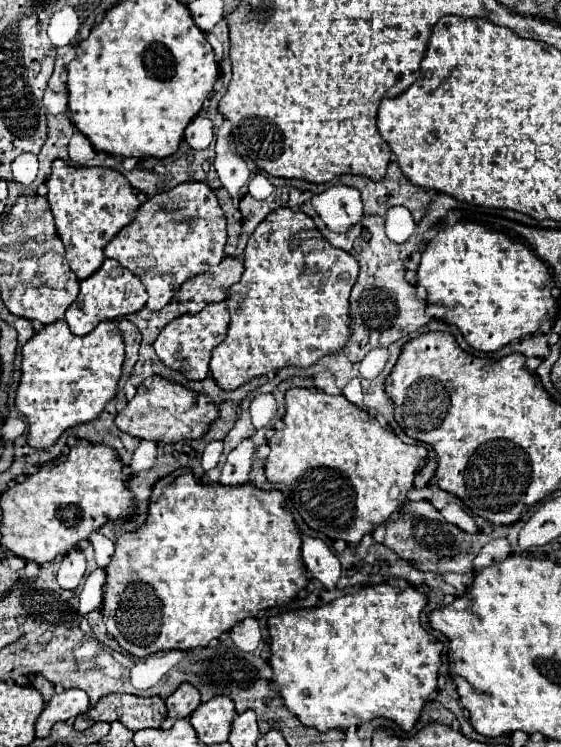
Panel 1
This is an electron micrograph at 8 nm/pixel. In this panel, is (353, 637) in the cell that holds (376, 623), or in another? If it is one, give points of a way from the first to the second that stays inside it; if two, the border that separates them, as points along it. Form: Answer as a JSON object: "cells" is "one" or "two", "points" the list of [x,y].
{"cells":"one","points":[[362,639]]}

